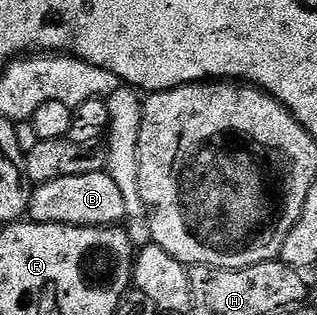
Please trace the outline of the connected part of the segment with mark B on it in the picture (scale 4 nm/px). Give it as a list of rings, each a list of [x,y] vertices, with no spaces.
[[[99,170],[86,172],[86,176],[62,176],[62,180],[39,183],[32,191],[27,217],[38,224],[114,226],[128,218],[128,209],[118,184],[104,170]]]

